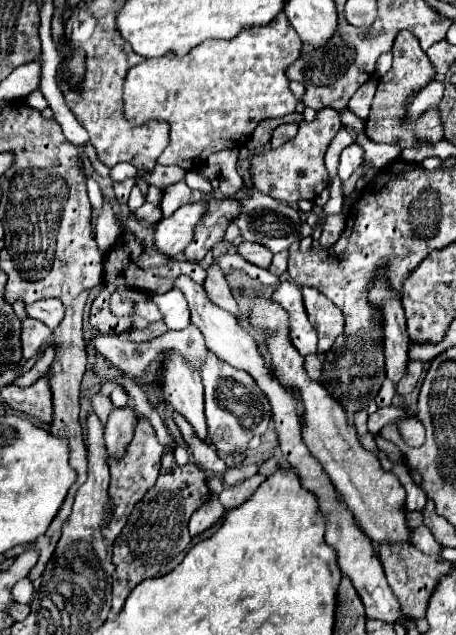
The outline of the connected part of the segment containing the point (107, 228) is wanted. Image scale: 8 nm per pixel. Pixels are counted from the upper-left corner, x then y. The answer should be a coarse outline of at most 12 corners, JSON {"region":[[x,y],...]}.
{"region":[[103,200],[96,242],[106,255],[120,235],[111,204]]}

